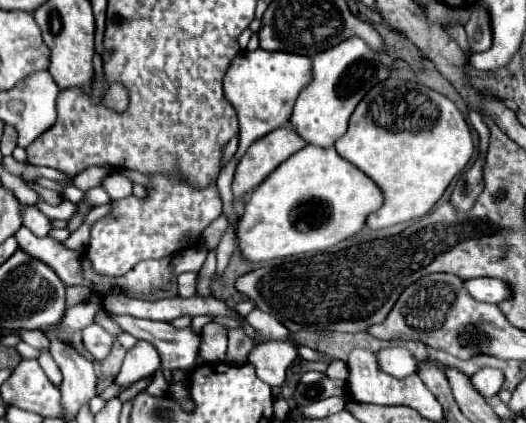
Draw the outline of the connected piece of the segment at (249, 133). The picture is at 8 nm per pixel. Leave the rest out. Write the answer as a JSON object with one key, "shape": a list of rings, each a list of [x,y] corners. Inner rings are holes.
{"shape":[[[243,50],[231,64],[229,72],[225,74],[225,96],[227,100],[233,104],[233,108],[237,110],[239,116],[239,150],[235,152],[235,156],[229,160],[229,164],[223,168],[223,172],[219,174],[217,180],[217,188],[223,200],[223,214],[229,220],[229,226],[225,230],[225,234],[221,236],[221,242],[217,246],[217,272],[223,274],[223,270],[227,268],[227,262],[235,250],[235,238],[237,238],[237,212],[235,212],[235,202],[233,202],[233,194],[231,194],[231,182],[233,182],[233,174],[235,168],[241,160],[241,156],[247,152],[247,148],[257,140],[263,138],[265,134],[269,134],[275,128],[281,126],[289,126],[289,118],[293,114],[293,104],[299,96],[299,90],[303,90],[309,82],[311,82],[311,58],[303,56],[303,54],[287,54],[287,52],[267,52],[267,50],[255,50],[255,52],[247,52]]]}

